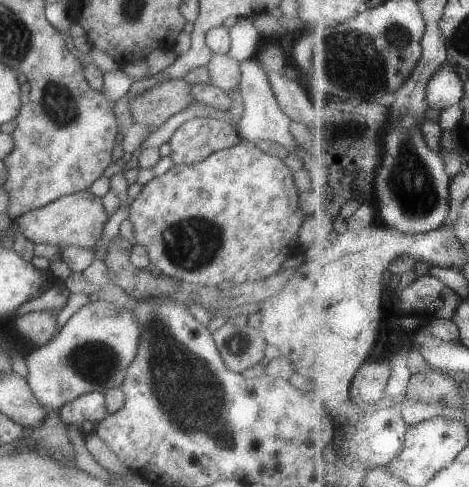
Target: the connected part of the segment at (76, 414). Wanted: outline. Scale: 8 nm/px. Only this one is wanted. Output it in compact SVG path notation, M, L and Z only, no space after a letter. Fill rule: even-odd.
M86 393L63 404L58 412L62 426L69 424L81 425L86 420L101 421L107 414L105 398L100 393Z

